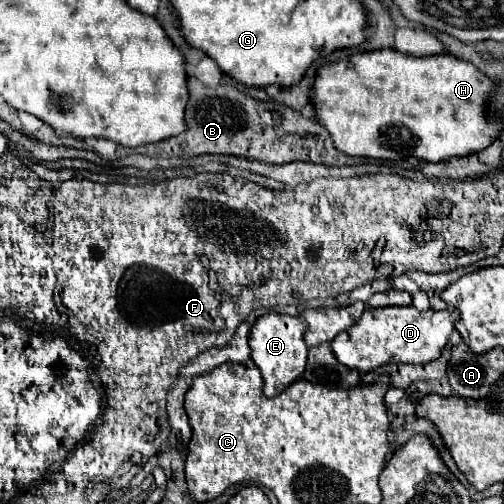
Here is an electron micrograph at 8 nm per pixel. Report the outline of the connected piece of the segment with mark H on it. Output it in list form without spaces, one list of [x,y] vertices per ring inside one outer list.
[[[382,48],[382,50],[372,50],[372,52],[360,52],[360,54],[352,54],[348,60],[338,60],[338,62],[330,62],[318,68],[312,90],[310,90],[310,106],[316,112],[316,118],[320,122],[322,128],[326,128],[326,132],[330,134],[334,148],[348,154],[348,156],[360,156],[360,158],[382,158],[382,160],[406,160],[410,156],[418,158],[418,160],[428,160],[428,162],[440,162],[440,160],[448,160],[452,156],[466,156],[470,152],[478,152],[482,148],[486,148],[502,130],[502,120],[490,118],[486,114],[486,100],[490,96],[490,92],[494,90],[494,82],[488,80],[474,64],[458,60],[450,54],[434,54],[434,56],[424,56],[424,58],[410,58],[394,48]]]

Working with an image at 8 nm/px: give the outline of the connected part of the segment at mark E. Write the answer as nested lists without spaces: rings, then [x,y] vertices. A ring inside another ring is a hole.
[[[266,314],[256,320],[252,334],[250,334],[250,348],[252,348],[252,360],[260,368],[262,378],[264,378],[264,396],[268,398],[278,396],[294,380],[298,380],[304,374],[306,360],[308,360],[304,332],[306,332],[306,322],[302,322],[296,316]]]

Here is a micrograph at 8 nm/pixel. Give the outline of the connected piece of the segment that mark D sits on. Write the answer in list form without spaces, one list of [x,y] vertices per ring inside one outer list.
[[[386,306],[386,308],[370,308],[362,314],[362,318],[352,326],[348,328],[346,332],[340,332],[330,348],[336,356],[336,360],[348,368],[356,368],[358,372],[366,374],[366,372],[372,372],[376,370],[378,366],[384,366],[388,362],[408,362],[408,364],[426,364],[426,362],[432,362],[436,360],[444,346],[448,344],[448,338],[450,334],[454,332],[454,324],[458,322],[458,310],[442,310],[442,312],[436,312],[436,310],[418,310],[416,306]]]

